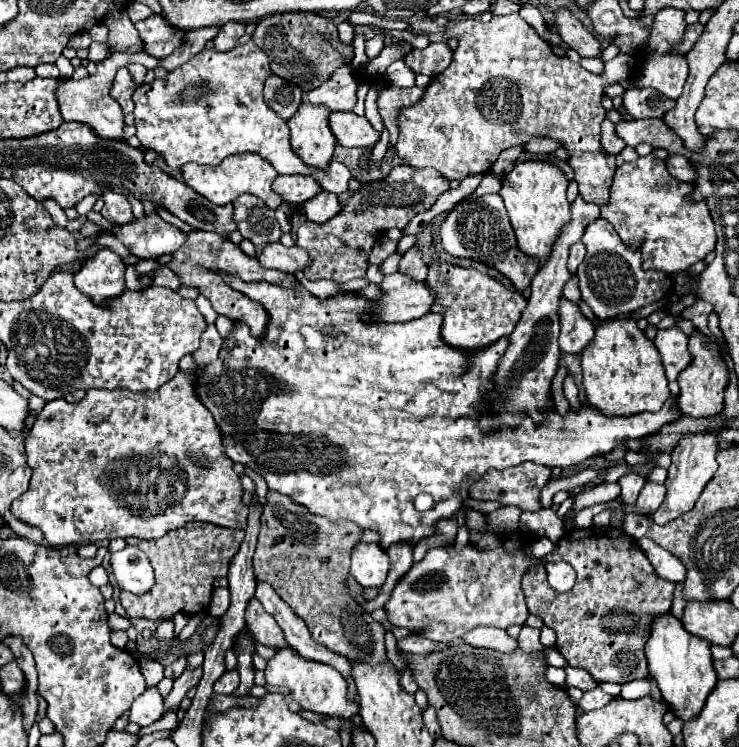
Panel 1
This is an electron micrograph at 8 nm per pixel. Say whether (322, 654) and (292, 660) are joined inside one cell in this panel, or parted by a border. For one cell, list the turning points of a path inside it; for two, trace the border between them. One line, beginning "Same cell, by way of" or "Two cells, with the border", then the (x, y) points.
Two cells, with the border (289, 646), (296, 649), (302, 657), (326, 663), (326, 665), (331, 665), (334, 669), (337, 669), (346, 678), (347, 700), (359, 704)

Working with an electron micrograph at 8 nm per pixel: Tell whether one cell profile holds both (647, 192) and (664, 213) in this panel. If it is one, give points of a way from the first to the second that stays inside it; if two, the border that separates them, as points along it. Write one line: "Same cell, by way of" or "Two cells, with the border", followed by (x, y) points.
Same cell, by way of (659, 202)

